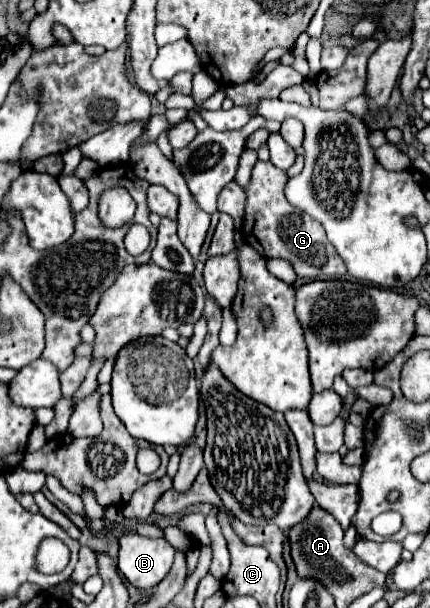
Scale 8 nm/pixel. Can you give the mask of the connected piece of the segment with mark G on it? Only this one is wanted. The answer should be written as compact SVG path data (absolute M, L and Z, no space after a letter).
M257 161L251 173L251 181L245 187L247 203L243 217L243 239L255 247L265 259L285 259L293 265L295 273L305 279L341 279L347 269L339 259L335 247L325 237L323 227L311 219L307 213L291 207L283 195L283 187L287 183L285 171L277 169L273 163Z

